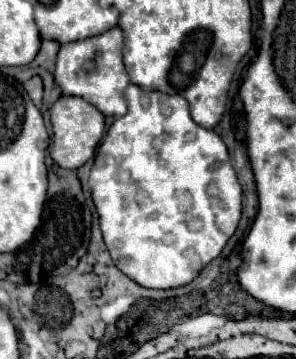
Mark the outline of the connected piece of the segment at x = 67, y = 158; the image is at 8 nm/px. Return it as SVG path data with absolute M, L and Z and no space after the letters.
M61 96L53 108L49 110L51 114L51 126L53 126L53 138L49 146L51 158L61 166L75 170L83 166L89 158L93 158L95 148L103 136L105 130L105 116L87 100L83 98L71 98L71 96Z

